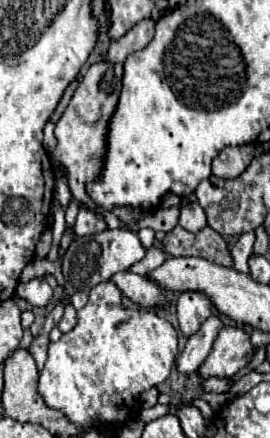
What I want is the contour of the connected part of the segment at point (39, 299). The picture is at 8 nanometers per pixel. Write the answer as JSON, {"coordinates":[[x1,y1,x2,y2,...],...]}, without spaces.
{"coordinates":[[33,277,31,281,17,285,17,295,27,299,35,307,45,307,53,297,53,289,43,277]]}

